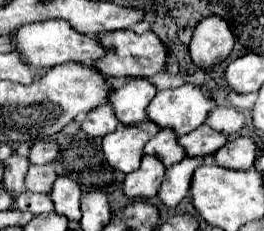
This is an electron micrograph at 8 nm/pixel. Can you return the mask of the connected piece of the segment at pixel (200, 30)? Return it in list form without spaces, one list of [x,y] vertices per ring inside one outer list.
[[[208,16],[196,26],[188,48],[192,60],[198,66],[210,68],[226,60],[228,54],[232,52],[232,46],[234,46],[234,36],[230,32],[228,22],[220,16]]]

